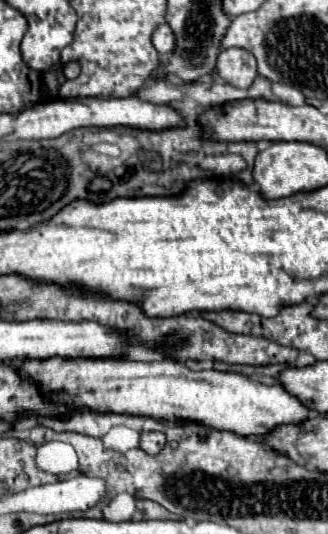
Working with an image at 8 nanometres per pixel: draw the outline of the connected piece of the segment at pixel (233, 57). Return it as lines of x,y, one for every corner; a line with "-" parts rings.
227,48
217,56
215,72
231,86
249,88
257,76
255,56
243,48

